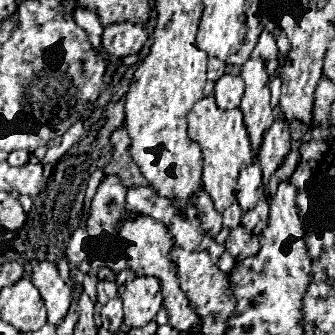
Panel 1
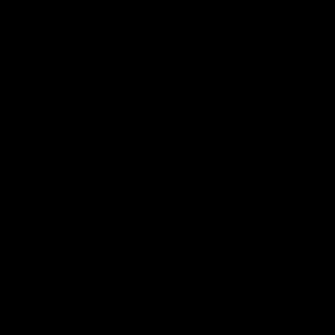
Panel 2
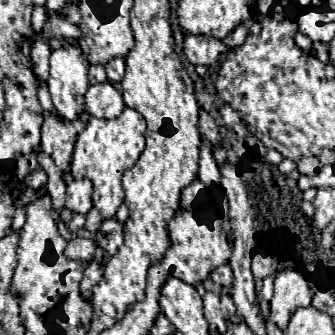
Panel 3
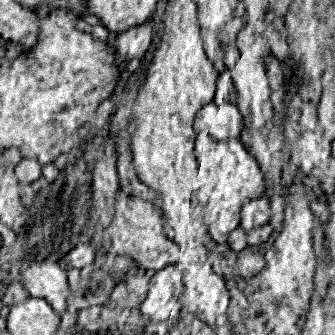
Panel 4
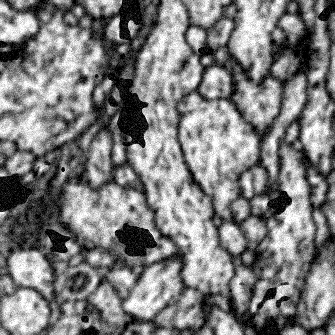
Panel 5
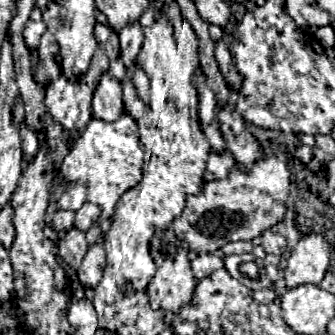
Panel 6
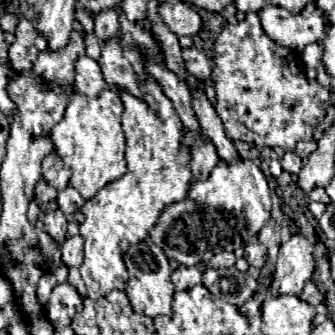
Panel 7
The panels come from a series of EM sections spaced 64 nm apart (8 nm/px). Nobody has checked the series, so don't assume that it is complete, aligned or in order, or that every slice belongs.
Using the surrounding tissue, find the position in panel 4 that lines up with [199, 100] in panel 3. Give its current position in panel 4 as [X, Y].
[129, 102]

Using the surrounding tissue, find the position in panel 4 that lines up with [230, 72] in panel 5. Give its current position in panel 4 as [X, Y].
[235, 106]

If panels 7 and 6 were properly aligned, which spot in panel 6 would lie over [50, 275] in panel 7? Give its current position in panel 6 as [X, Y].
[67, 301]

